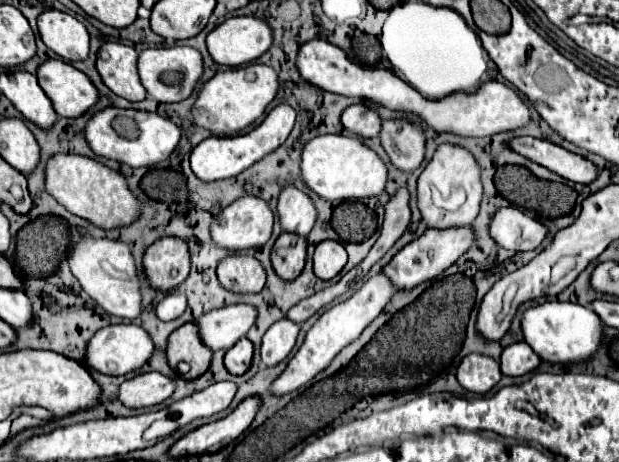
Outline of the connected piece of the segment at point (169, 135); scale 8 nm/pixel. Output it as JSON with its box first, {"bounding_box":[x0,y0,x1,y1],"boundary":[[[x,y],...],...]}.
{"bounding_box":[85,106,181,168],"boundary":[[[107,106],[99,110],[85,126],[85,140],[97,156],[117,160],[131,168],[151,166],[169,158],[169,154],[179,144],[179,138],[181,138],[181,132],[169,118],[163,118],[151,112],[121,110],[115,106]]]}

